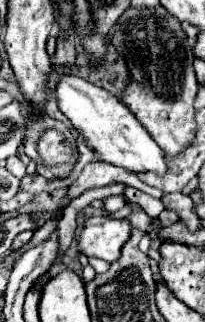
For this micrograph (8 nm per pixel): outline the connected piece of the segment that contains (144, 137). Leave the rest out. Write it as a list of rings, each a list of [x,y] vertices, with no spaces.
[[[66,75],[56,87],[56,99],[60,111],[84,135],[86,143],[98,153],[100,161],[124,167],[134,173],[154,171],[156,175],[164,175],[164,171],[168,171],[166,157],[160,147],[156,147],[154,139],[144,131],[144,127],[140,127],[132,111],[128,111],[128,107],[108,91],[88,83],[86,79]]]

